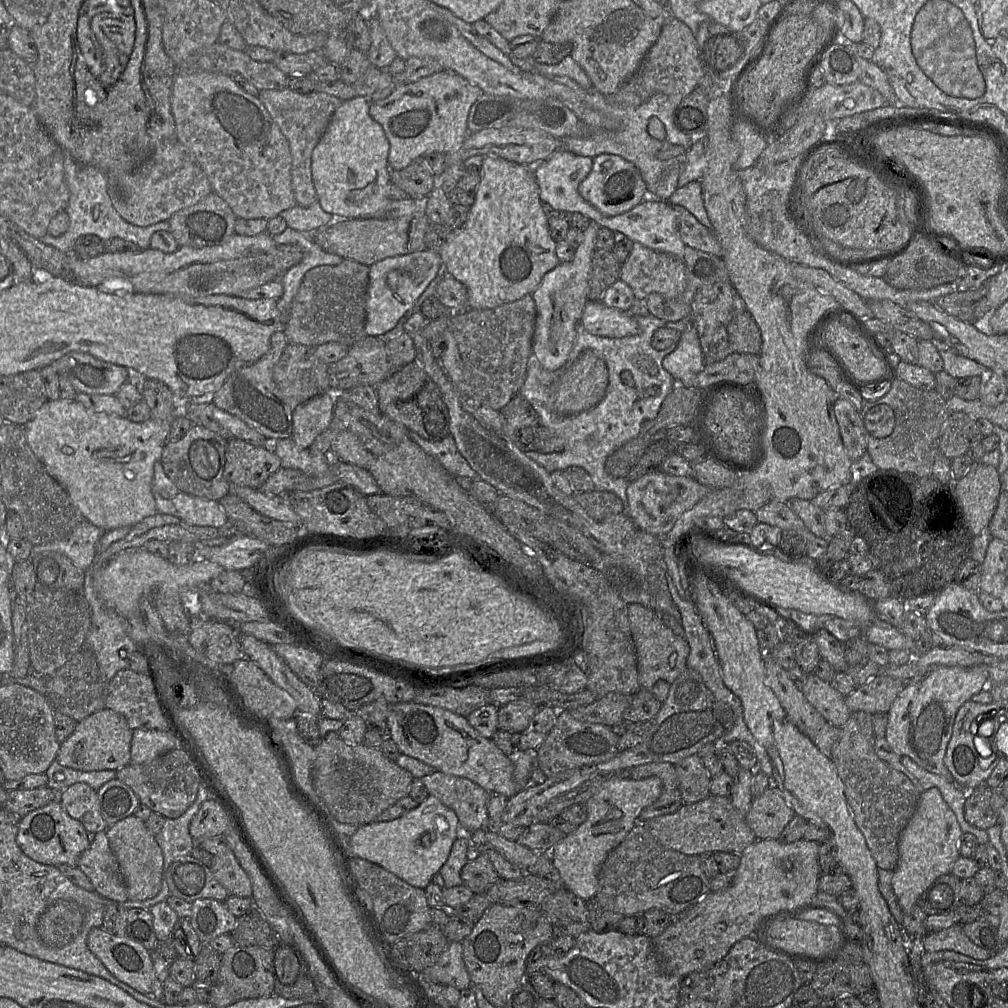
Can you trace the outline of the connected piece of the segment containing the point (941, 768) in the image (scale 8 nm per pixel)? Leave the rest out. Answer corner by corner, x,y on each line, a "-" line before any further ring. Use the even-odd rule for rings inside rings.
987,665
938,666
919,682
905,686
888,712
885,738
893,750
910,757
925,770
953,780
944,763
959,708
990,684

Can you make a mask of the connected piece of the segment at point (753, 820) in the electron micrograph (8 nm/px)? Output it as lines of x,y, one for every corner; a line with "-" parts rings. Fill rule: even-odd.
771,785
764,793
753,798
746,822
759,839
778,839
796,815
779,789

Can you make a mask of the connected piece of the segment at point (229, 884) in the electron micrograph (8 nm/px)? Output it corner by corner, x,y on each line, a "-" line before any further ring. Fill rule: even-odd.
232,850
213,855
209,868
215,879
227,890
229,896
251,897
251,881

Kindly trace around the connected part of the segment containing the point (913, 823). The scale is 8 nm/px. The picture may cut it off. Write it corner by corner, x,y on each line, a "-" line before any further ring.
938,788
921,793
917,809
898,841
898,864
893,871
892,887
903,913
910,912
918,898
941,875
951,873
960,857
963,831
957,817

